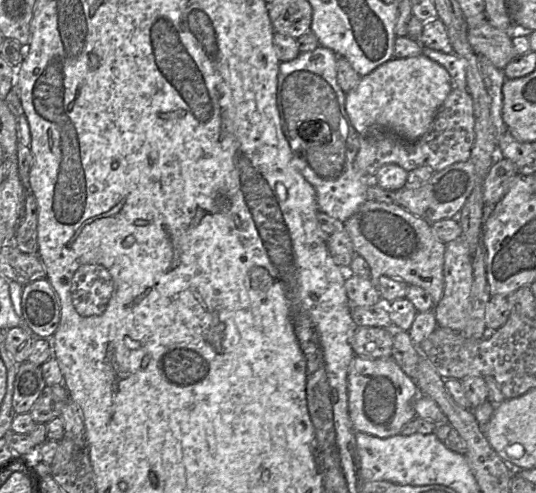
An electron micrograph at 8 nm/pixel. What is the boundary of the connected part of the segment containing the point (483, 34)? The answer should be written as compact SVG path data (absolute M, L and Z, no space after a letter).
M487 19L475 28L468 28L467 37L477 56L486 57L496 68L503 70L517 57L511 31L491 26Z

